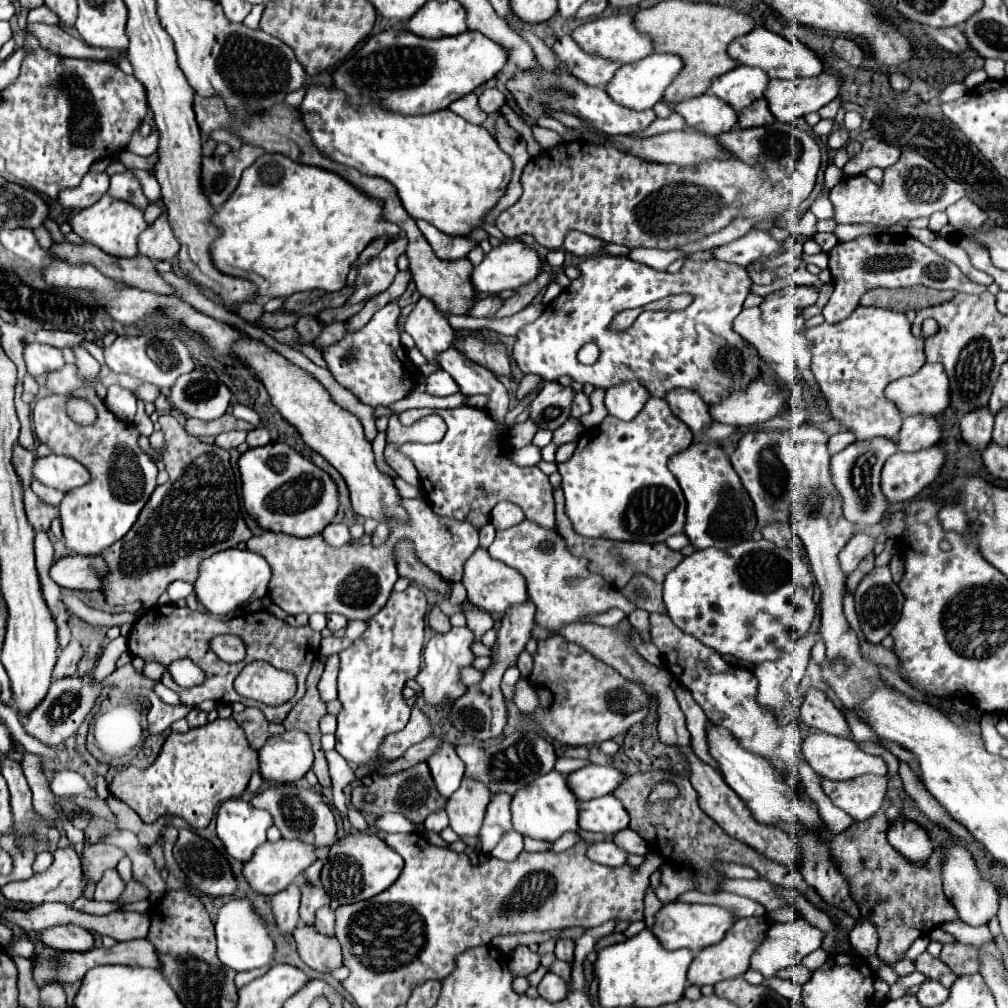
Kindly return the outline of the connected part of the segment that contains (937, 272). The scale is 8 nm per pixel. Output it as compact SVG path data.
M867 234L849 242L839 242L829 252L829 270L833 274L835 292L831 294L823 316L835 324L845 320L857 306L865 292L873 288L911 288L925 286L933 290L955 290L965 294L981 294L987 288L971 282L953 262L939 256L933 248L925 246L917 238L903 234Z

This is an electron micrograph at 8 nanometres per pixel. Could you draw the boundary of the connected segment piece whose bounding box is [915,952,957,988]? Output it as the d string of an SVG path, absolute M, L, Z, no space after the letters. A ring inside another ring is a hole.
M923 952L917 960L915 960L915 966L919 972L923 972L927 978L931 980L939 980L943 986L951 988L951 984L955 982L955 974L949 970L947 964L943 964L939 958L933 958L929 952Z

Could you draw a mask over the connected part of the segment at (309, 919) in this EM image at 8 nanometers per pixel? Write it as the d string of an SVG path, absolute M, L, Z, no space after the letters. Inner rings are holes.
M301 880L299 890L301 890L301 908L299 908L301 922L313 924L315 922L315 910L321 908L323 904L329 904L331 898L327 896L327 892L323 892L323 888L311 886L305 880Z

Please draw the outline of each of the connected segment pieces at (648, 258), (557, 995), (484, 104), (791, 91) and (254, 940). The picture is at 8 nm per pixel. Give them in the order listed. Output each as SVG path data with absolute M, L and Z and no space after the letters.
M635 248L635 250L631 250L629 258L663 272L671 262L685 260L687 252L683 252L683 250L647 250L647 248Z
M545 974L537 986L537 992L547 1002L559 1002L567 996L567 986L565 986L563 978L559 978L555 974Z
M487 88L481 92L479 96L479 108L487 114L493 114L493 112L499 112L501 106L505 104L505 96L503 92L499 92L497 88Z
M827 72L815 78L769 80L763 98L779 122L795 122L835 100L839 96L839 86L841 80Z
M233 900L219 910L219 918L215 924L215 936L217 936L219 960L225 966L233 968L235 972L261 968L261 966L273 962L275 944L269 938L269 932L265 928L265 920L255 910L251 910L251 906L245 900Z

